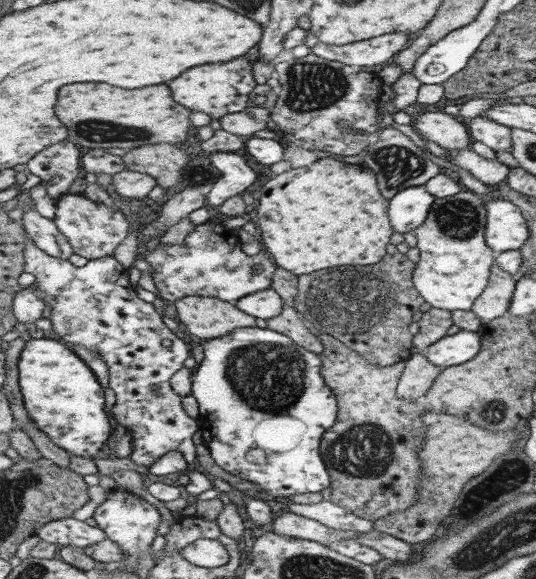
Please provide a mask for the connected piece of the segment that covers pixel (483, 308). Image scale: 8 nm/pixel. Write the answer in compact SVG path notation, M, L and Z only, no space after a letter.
M498 262L493 265L489 285L472 309L481 318L484 325L491 323L497 317L508 314L517 282L514 274L505 271Z

